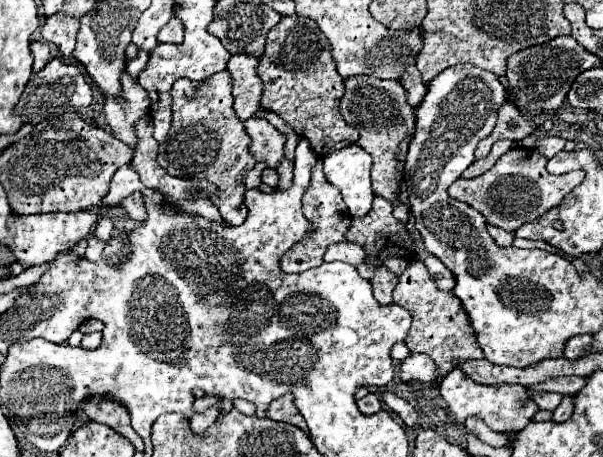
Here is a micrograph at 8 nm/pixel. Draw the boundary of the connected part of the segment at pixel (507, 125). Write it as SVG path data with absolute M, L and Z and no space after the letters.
M509 102L505 104L505 108L501 108L499 112L499 120L497 120L497 128L493 128L493 132L481 140L481 144L477 146L477 152L475 152L475 158L481 160L481 158L487 158L491 146L497 142L497 140L513 140L513 142L521 142L525 136L529 136L533 130L537 130L537 124L533 120L531 114L519 110L517 104Z

